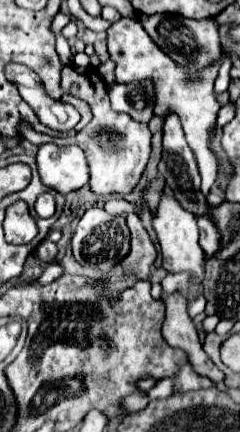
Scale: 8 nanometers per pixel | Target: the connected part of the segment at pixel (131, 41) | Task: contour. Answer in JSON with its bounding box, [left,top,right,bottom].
[107,18,223,194]

